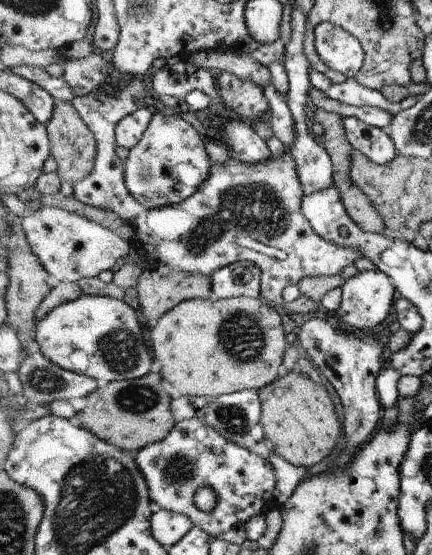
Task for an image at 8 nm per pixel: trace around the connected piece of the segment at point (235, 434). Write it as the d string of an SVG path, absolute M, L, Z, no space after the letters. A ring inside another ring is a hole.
M241 390L215 397L180 397L173 401L172 410L174 410L177 423L190 420L191 418L200 418L206 424L210 424L216 432L220 432L222 436L226 436L228 442L238 444L242 448L248 448L248 450L251 450L254 454L258 454L258 456L262 456L262 458L266 458L266 456L270 457L268 443L262 442L262 440L265 440L265 434L262 432L263 423L260 422L262 403L254 390Z

